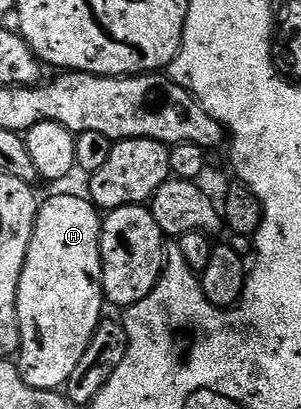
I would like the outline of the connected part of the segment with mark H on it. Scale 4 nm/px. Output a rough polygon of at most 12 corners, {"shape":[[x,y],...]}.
{"shape":[[42,199],[17,288],[25,384],[66,387],[104,317],[101,214]]}

